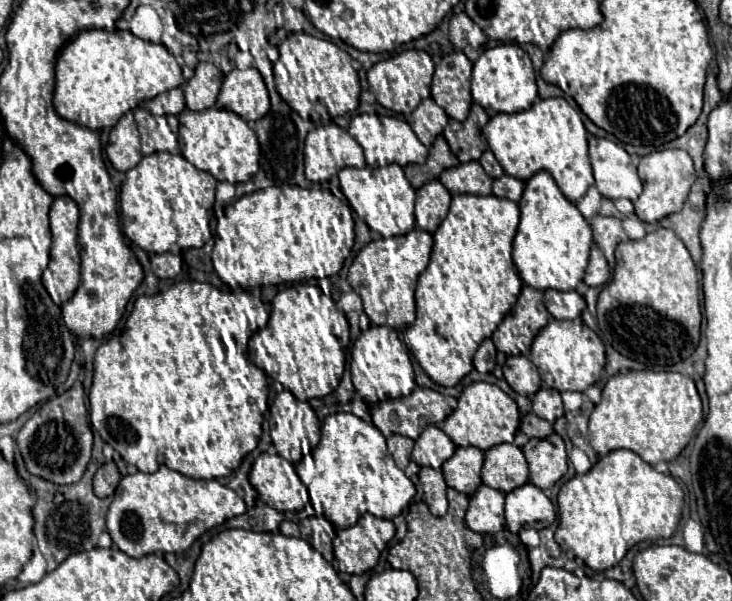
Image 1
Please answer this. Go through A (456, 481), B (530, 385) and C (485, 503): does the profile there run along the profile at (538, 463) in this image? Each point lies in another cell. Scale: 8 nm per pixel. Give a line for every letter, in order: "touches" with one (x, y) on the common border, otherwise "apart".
A: apart
B: apart
C: apart

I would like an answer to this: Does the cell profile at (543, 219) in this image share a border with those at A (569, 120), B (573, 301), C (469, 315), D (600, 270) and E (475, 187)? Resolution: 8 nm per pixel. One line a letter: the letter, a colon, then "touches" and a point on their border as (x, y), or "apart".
A: touches (555, 183)
B: touches (559, 290)
C: touches (512, 246)
D: touches (587, 263)
E: apart

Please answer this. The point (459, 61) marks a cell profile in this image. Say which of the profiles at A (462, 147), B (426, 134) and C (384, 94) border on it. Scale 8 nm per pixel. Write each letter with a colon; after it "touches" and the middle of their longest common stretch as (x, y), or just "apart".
A: touches (468, 113)
B: touches (440, 107)
C: touches (431, 80)

